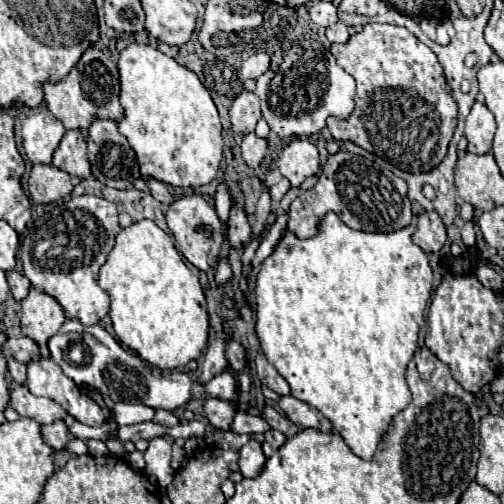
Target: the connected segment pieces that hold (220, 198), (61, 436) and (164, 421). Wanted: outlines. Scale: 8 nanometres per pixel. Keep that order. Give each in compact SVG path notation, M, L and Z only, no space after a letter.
M219 185L217 187L217 197L215 197L215 211L217 211L217 215L223 223L227 223L227 219L229 219L229 209L231 209L229 191L227 191L225 185Z
M61 419L53 421L51 425L41 425L41 435L43 435L43 441L55 451L61 451L65 443L73 439L73 435L69 433L67 425Z
M157 409L153 421L159 423L159 425L163 425L163 427L175 427L179 423L179 419L171 411L165 411L165 409Z

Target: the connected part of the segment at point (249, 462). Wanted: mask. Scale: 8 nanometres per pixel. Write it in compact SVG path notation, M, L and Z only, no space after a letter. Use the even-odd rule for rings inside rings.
M255 439L247 441L239 449L239 471L243 477L257 477L265 465L265 455L261 451L261 443Z

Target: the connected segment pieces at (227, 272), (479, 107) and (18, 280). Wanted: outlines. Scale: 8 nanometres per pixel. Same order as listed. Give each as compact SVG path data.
M219 257L219 265L217 265L217 273L215 273L215 283L223 285L227 279L231 277L231 265L227 257Z
M477 101L471 107L471 113L465 121L465 137L469 141L467 151L473 155L489 153L493 145L493 135L495 135L495 117L481 101Z
M7 271L7 281L9 281L9 289L11 289L15 301L23 301L31 287L27 277L23 277L19 271Z

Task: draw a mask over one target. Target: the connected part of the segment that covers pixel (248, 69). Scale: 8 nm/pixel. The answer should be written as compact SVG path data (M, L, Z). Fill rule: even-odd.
M255 53L243 61L240 73L245 79L257 79L269 69L269 55L267 53Z

